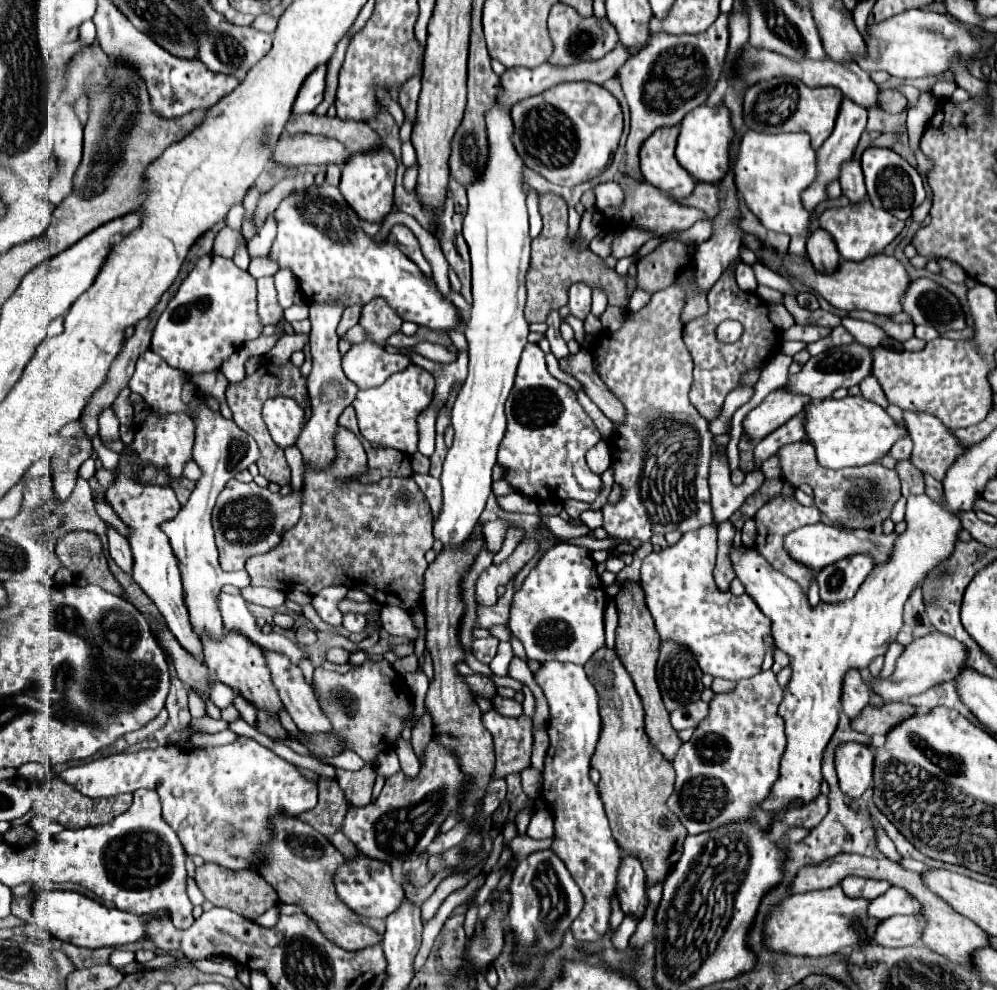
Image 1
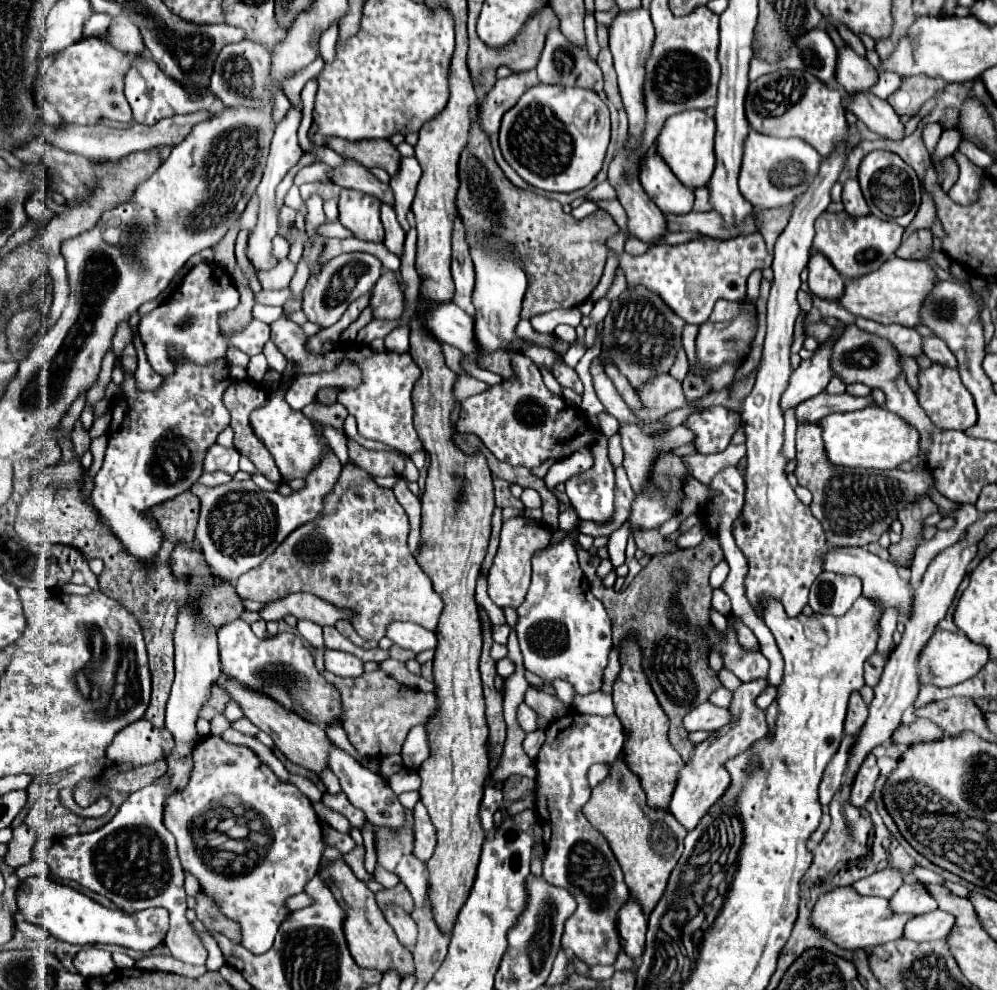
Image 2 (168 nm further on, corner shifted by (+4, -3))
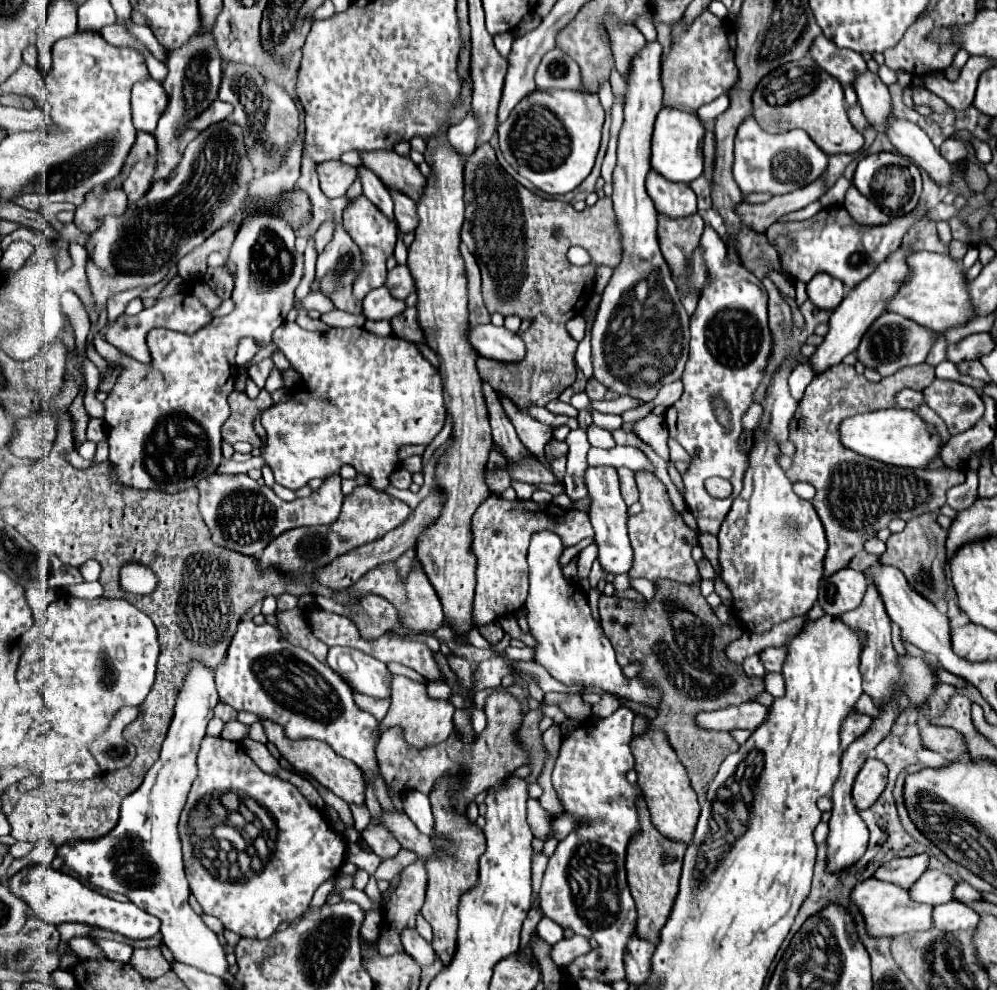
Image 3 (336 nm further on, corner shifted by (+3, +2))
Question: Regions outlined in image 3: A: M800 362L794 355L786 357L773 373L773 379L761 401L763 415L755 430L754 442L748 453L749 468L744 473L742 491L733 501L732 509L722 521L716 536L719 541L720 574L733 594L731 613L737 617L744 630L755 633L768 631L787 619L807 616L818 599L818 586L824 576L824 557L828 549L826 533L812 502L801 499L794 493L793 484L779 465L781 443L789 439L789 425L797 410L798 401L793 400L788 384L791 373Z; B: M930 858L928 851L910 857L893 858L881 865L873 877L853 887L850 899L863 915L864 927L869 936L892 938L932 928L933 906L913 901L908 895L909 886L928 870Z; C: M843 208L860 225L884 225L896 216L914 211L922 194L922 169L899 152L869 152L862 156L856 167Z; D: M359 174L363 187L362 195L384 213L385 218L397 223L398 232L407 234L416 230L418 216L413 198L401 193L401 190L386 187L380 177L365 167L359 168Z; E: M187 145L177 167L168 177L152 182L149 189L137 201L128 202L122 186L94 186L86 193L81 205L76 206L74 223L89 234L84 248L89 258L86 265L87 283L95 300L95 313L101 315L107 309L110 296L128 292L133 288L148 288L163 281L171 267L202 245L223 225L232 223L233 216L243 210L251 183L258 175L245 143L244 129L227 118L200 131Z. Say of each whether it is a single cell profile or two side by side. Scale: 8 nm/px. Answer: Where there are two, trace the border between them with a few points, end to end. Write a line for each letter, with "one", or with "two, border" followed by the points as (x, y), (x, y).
A: one
B: two, border (873, 878), (885, 880), (907, 890)
C: two, border (852, 184), (872, 201), (891, 218)
D: two, border (388, 188), (393, 204), (394, 219)
E: two, border (129, 203), (122, 213), (108, 213), (101, 220), (97, 228), (89, 234)

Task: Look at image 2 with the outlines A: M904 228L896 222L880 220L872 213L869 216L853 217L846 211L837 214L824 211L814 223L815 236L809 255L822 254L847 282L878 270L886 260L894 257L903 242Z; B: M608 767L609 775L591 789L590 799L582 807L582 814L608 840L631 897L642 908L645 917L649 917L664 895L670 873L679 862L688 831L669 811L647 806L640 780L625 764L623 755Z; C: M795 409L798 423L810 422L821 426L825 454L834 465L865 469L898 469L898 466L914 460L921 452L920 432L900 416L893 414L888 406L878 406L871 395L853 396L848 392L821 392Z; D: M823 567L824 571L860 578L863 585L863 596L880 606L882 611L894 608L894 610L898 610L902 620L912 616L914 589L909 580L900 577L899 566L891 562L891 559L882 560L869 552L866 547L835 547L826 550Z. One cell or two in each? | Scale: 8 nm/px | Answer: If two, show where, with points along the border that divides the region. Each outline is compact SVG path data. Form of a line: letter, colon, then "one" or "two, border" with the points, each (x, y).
A: one
B: one
C: two, border (876, 405), (869, 405), (851, 411), (832, 412), (822, 417), (817, 423)
D: one

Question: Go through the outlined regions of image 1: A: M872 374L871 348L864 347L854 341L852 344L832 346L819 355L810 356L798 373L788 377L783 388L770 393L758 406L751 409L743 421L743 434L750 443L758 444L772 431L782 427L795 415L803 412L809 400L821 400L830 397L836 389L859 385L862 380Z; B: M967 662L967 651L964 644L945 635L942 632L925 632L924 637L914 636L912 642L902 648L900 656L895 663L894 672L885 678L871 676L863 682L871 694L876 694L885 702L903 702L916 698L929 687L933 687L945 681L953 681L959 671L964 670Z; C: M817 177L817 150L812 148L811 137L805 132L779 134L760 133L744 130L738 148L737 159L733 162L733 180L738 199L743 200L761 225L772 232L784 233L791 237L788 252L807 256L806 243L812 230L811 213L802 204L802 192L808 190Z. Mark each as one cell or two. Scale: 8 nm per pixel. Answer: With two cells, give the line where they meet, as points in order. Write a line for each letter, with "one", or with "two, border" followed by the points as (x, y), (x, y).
A: two, border (783, 388), (791, 394), (805, 394), (809, 399)
B: one
C: one

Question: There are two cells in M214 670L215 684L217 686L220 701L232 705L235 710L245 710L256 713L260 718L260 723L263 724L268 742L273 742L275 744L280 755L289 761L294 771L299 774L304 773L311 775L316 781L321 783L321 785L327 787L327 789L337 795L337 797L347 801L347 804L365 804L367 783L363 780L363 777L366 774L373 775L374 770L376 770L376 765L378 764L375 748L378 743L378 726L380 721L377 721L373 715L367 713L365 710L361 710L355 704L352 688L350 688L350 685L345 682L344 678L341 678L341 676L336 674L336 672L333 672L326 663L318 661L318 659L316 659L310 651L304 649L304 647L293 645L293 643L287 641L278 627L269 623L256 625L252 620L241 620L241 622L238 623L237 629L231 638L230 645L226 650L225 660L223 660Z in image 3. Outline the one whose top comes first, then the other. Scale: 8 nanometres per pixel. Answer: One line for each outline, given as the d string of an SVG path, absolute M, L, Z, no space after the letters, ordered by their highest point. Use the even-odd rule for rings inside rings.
M241 620L226 650L225 660L214 670L220 701L232 705L235 710L250 711L256 713L259 718L276 721L285 728L285 733L290 739L324 741L338 755L359 766L363 774L373 775L378 764L375 748L378 743L380 721L355 704L352 688L344 678L333 672L326 663L318 661L304 647L287 641L278 627L269 623L256 625L252 620Z
M260 718L268 742L273 742L279 753L292 765L294 771L299 774L311 775L321 785L331 790L337 797L347 801L347 804L362 805L366 802L366 782L363 780L365 774L361 768L346 757L338 755L327 743L315 739L293 740L287 737L285 728L271 719Z

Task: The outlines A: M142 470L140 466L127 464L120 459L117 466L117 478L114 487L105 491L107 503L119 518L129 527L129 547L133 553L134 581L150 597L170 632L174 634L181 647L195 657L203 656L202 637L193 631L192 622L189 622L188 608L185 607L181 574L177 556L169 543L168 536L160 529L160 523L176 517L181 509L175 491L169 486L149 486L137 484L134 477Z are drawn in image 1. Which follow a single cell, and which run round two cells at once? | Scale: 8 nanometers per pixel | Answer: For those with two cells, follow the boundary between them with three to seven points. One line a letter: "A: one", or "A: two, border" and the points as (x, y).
A: one

